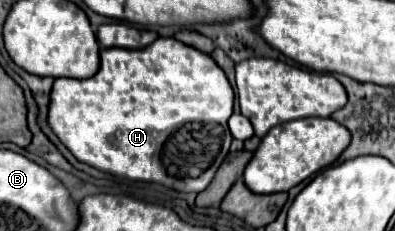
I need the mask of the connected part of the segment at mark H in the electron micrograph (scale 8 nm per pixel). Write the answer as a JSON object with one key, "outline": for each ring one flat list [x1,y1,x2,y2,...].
{"outline":[[157,38,141,50,105,48,101,68,87,80,57,78,49,96,47,124,79,160,113,176,157,182,177,192,203,192,231,146,227,120,233,114,233,88,209,54,175,38]]}

